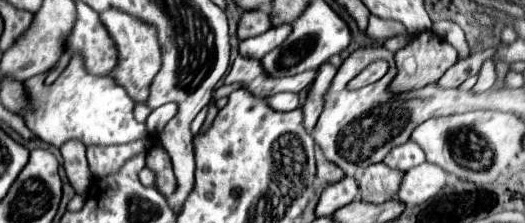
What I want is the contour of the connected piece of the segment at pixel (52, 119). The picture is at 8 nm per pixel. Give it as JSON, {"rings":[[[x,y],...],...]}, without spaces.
{"rings":[[[75,54],[68,66],[51,86],[43,84],[45,74],[37,74],[25,82],[31,94],[31,116],[25,116],[29,130],[41,140],[61,146],[75,138],[89,144],[129,144],[147,134],[147,126],[133,118],[133,100],[115,80],[107,76],[93,76],[86,72],[81,55]]]}

